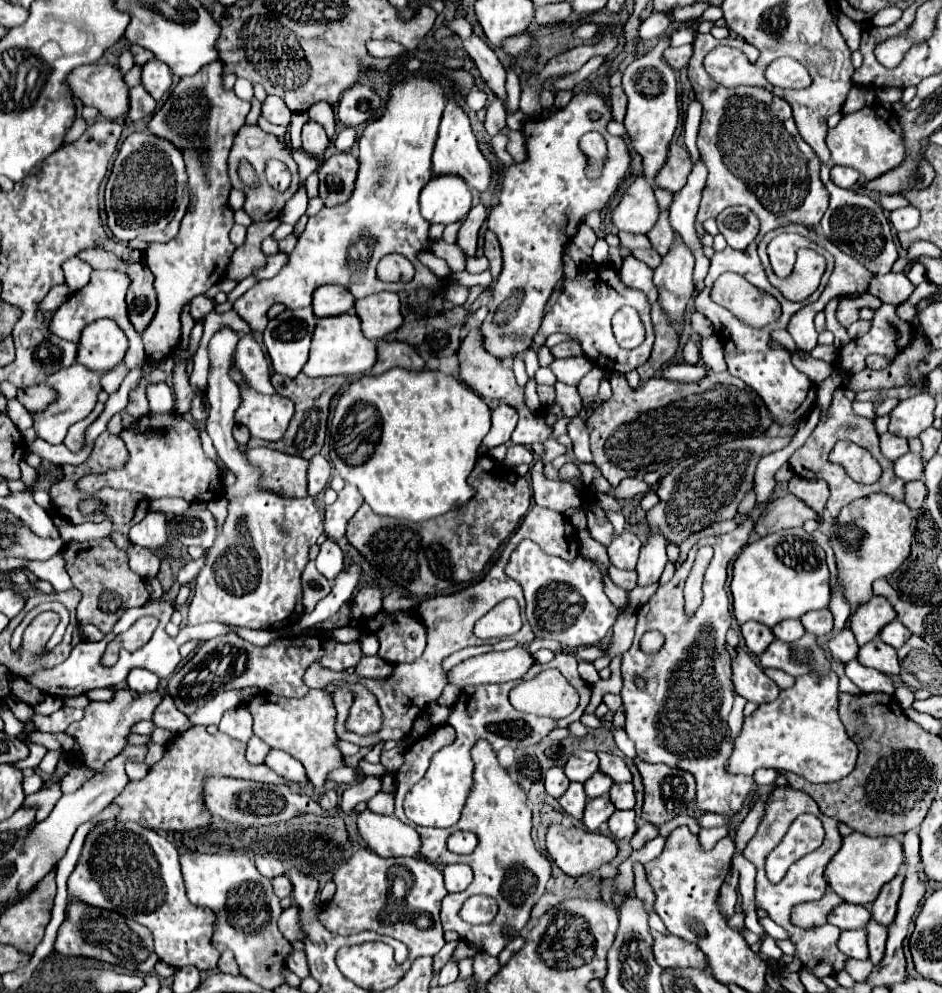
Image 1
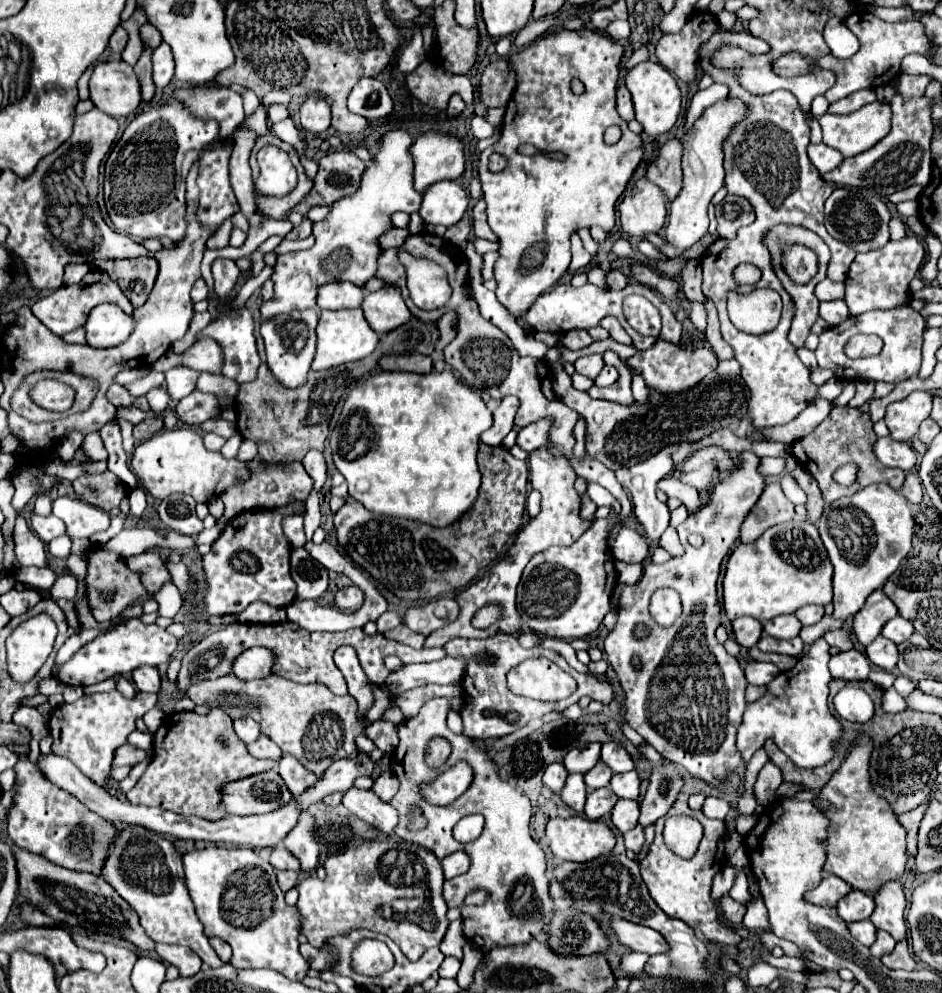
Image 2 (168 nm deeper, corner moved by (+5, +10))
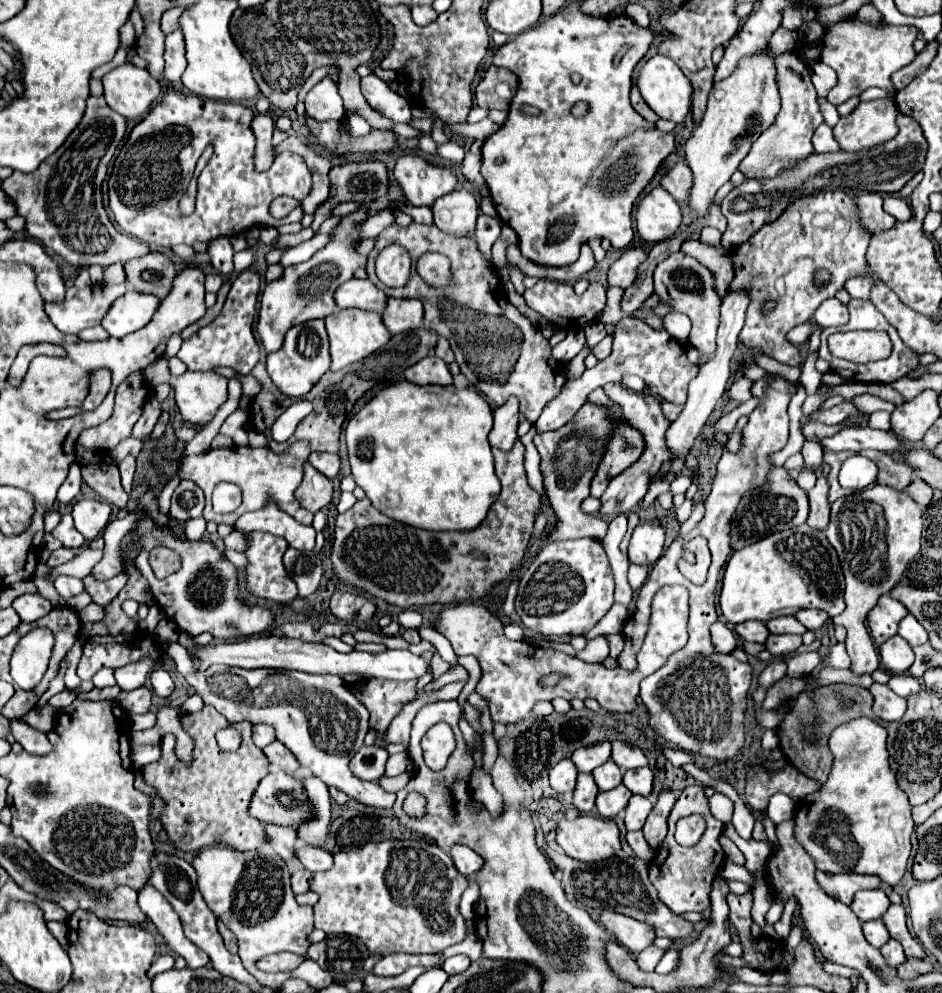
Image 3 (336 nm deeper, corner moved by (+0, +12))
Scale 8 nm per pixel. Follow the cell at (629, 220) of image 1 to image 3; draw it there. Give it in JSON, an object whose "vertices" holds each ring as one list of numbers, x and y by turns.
{"vertices":[[661,186,653,188,637,206,637,232,647,242,661,242,675,234,681,224,681,208]]}

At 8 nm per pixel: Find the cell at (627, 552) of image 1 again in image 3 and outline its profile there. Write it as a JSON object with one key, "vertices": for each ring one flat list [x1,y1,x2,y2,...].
{"vertices":[[641,522,629,540,629,562,633,564,655,564,655,560,663,554,665,532,661,526]]}

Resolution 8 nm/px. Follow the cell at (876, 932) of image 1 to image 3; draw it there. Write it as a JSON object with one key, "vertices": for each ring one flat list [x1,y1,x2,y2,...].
{"vertices":[[891,938,891,940,881,948,881,954,885,956,887,964,893,966,893,968,897,968,897,966,905,960,905,954,903,954,901,944,897,944,897,940,893,940,893,938]]}

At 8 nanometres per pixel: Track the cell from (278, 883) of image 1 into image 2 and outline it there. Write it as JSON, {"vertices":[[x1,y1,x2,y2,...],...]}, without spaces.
{"vertices":[[278,872,278,884,284,892,294,888,298,882,298,872]]}

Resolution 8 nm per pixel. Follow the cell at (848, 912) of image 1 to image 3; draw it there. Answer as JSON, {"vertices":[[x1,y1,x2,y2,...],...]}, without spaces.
{"vertices":[[859,890,851,902,851,910,859,916,861,922,877,920,889,908,889,898,883,890]]}

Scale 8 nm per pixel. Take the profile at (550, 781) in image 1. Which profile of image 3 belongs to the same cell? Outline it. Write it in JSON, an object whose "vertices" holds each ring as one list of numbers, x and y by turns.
{"vertices":[[569,758,557,762,553,766,553,772,549,772,551,786,561,794,563,792,571,792,575,788,575,778,577,778,577,768]]}

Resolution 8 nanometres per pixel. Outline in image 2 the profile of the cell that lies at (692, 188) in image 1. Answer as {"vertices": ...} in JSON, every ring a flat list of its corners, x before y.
{"vertices":[[714,82,710,88,706,88,706,90,700,90,694,98,692,98,692,104,690,104,690,108,688,108,688,116,686,116,686,130,700,118,700,114,708,108,708,106,712,106,714,102,718,102,720,98,726,98,728,96,728,86,724,86,724,84,718,84,718,82]]}

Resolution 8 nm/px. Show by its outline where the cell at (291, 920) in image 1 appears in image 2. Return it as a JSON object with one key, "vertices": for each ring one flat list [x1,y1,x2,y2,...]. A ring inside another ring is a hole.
{"vertices":[[370,840,330,856,324,868,324,880,306,876,296,886,300,892,302,934,312,946,320,948,324,940,360,928,390,936,410,960,418,960,428,948,440,946,450,920,446,918,448,906,442,896,444,872,430,850,410,842],[414,880,428,882,414,884],[404,900,410,900,410,912,402,908]]}

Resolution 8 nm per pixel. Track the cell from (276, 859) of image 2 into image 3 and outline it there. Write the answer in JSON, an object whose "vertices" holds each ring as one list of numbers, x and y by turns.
{"vertices":[[299,844,295,850,295,858,309,870,309,872,325,872,333,866,333,856,323,848,313,848,307,844]]}

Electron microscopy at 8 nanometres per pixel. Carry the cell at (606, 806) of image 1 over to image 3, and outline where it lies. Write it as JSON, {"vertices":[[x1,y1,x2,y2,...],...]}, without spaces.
{"vertices":[[619,784,617,788,613,788,613,790,607,790,607,792,599,792,597,794,597,812,599,812,599,816,603,816,603,818,615,818,625,806,627,806,627,802,629,802,629,798,631,798,633,794,623,786,623,784]]}

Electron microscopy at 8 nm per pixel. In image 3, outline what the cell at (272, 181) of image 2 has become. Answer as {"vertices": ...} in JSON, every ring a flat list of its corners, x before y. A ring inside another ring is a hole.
{"vertices":[[165,94,155,108,151,108,145,118,133,126,129,138,125,140,123,148,119,150,119,156,115,158,113,174,109,178,109,208,117,220,117,224,133,238,157,244,157,246,173,246,173,244,193,244,193,242,209,242,217,236,230,237,241,234,249,228,257,226,281,226,287,222,301,222,303,210,295,208,289,216,277,220,271,216,269,206,279,196,291,196,297,202,303,200,309,194,311,188,311,174,307,164,301,156,281,152,273,166,267,172,255,172,254,147,255,136,251,130,253,119,251,108,243,104,225,104,219,100,205,100,201,96,193,94],[207,146,213,146,213,156,203,168,199,176,199,190,197,190,197,208,191,216,181,216,179,212,179,200,185,194,185,188,193,176,195,162,203,154]]}

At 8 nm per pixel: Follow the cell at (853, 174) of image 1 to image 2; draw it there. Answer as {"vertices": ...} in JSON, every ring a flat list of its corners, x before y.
{"vertices":[[824,142,808,144,808,158,818,168,820,174,826,174,828,170,834,170,844,160,844,156,838,150,826,146]]}

